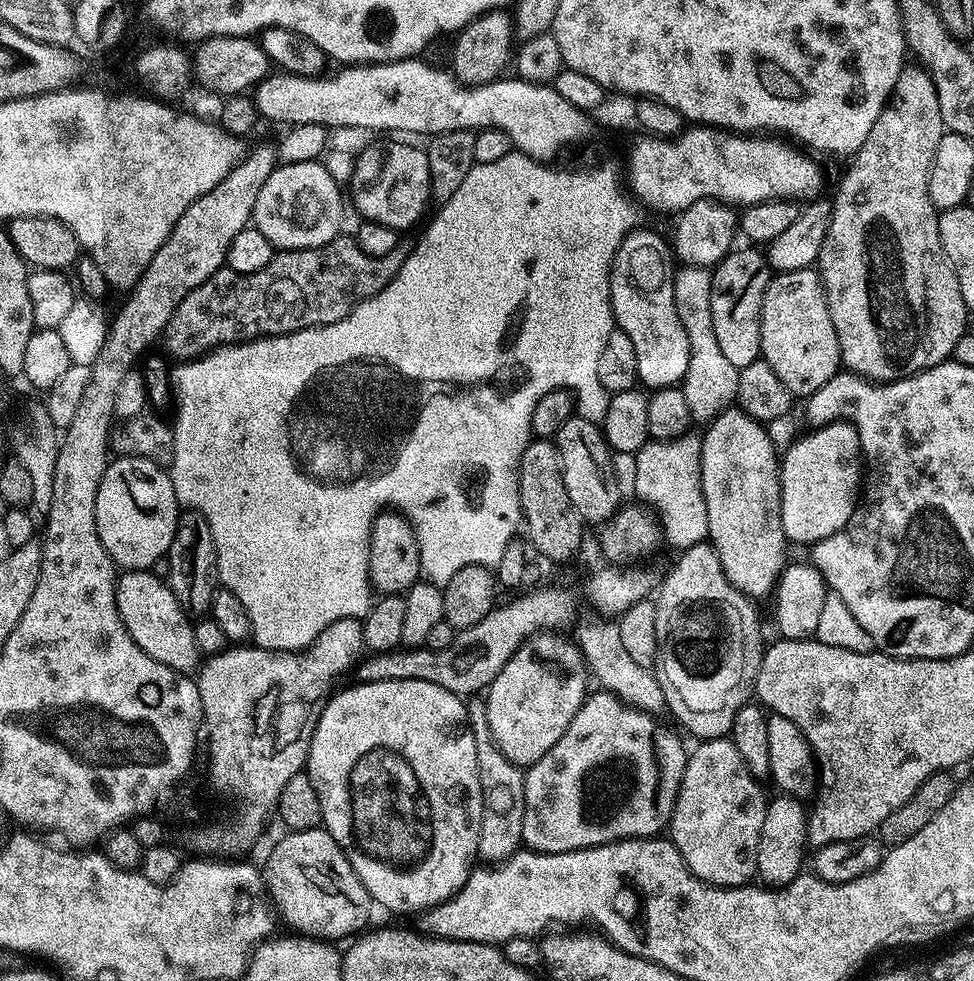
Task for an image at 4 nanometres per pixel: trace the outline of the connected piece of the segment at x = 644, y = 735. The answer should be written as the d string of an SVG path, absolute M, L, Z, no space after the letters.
M596 690L585 696L574 722L566 726L566 734L525 771L523 843L533 852L573 852L613 840L659 837L660 831L669 827L690 752L656 718L651 712L624 704L613 692Z

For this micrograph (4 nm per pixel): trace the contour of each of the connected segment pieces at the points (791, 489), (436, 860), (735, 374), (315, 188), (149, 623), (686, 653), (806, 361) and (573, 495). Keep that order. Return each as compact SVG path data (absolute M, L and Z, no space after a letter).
M837 422L835 424L822 424L813 427L812 432L808 432L805 436L800 436L788 449L783 449L782 459L780 460L780 497L782 498L782 530L784 531L785 541L796 544L805 544L811 546L822 542L822 538L830 538L830 534L834 534L838 530L842 530L848 525L848 520L853 516L858 507L858 501L862 496L862 453L860 451L860 436L856 433L856 426L851 422Z
M395 680L394 682L370 682L369 684L356 682L353 683L353 685L353 688L342 689L332 701L329 699L327 703L320 708L320 717L316 719L316 729L312 735L310 750L308 751L306 771L310 778L310 782L314 782L314 790L318 794L318 802L322 806L322 827L334 838L334 842L338 842L338 846L346 854L346 858L350 862L354 874L358 874L362 886L366 886L366 890L371 894L373 901L375 901L379 907L381 904L382 907L389 908L392 912L417 912L417 914L423 914L427 912L428 909L438 906L442 902L446 902L452 896L455 896L456 891L467 882L468 875L472 873L472 869L478 860L478 834L482 826L482 786L478 782L478 750L474 742L472 728L468 725L468 710L465 701L461 699L461 697L456 696L450 690L442 690L442 686L434 686L434 682Z
M681 267L675 273L672 285L674 302L678 306L678 318L682 318L682 326L686 326L686 338L690 338L690 366L687 376L682 381L682 391L690 406L693 421L710 422L725 408L733 407L738 394L740 369L726 362L722 349L718 347L718 338L714 335L716 312L710 294L711 271L707 267Z
M312 161L281 163L266 178L266 186L258 190L258 202L252 207L254 226L266 238L270 238L273 249L291 250L294 248L317 248L328 244L341 235L340 223L344 220L344 200L340 197L341 185L326 170L323 163Z
M152 570L119 573L116 582L116 605L118 614L134 642L150 658L170 666L175 672L192 674L197 671L202 657L198 646L194 646L193 621L189 613L178 602L171 588Z
M703 542L692 545L683 549L679 553L680 556L676 560L676 565L669 570L664 576L664 581L660 584L660 593L654 596L656 606L656 629L658 630L658 646L660 651L656 654L656 663L654 665L655 674L660 680L660 685L664 691L664 702L667 711L672 711L676 715L676 720L688 732L700 736L701 741L719 740L727 737L732 730L734 722L734 714L738 714L738 710L742 710L744 704L749 703L753 699L754 689L756 686L756 675L760 669L760 663L764 657L766 640L760 637L760 616L756 613L753 597L748 596L745 592L740 592L731 582L729 582L726 574L722 570L722 562L718 558L718 554L712 548L711 543Z
M815 267L802 270L790 270L789 272L776 272L769 279L764 291L764 301L760 311L760 329L762 330L761 357L774 374L786 386L786 390L792 392L793 397L807 398L813 396L830 378L841 371L840 347L838 346L838 334L834 330L834 322L830 322L830 306L826 302L824 283L820 280L819 271Z
M573 414L556 431L554 443L560 455L560 473L566 494L570 494L570 502L580 519L593 526L609 520L622 506L622 499L616 468L612 465L614 456L604 441L601 425L587 415Z

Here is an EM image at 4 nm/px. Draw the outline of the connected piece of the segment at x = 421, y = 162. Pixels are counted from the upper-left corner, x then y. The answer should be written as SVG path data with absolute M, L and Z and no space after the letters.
M373 142L356 158L350 187L352 200L364 220L373 220L397 230L412 228L420 219L425 219L428 200L433 199L432 171L427 151L412 144Z

